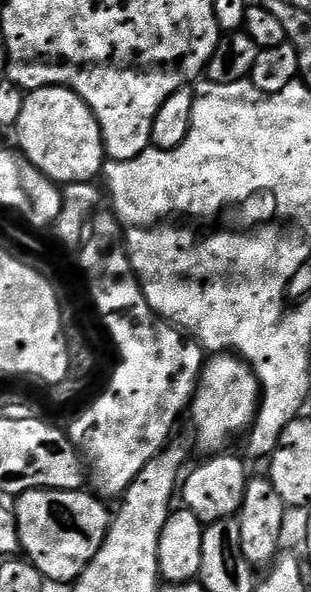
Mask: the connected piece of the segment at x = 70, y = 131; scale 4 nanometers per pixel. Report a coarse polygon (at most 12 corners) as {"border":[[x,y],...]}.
{"border":[[66,86],[29,91],[17,149],[59,184],[93,183],[102,129]]}

